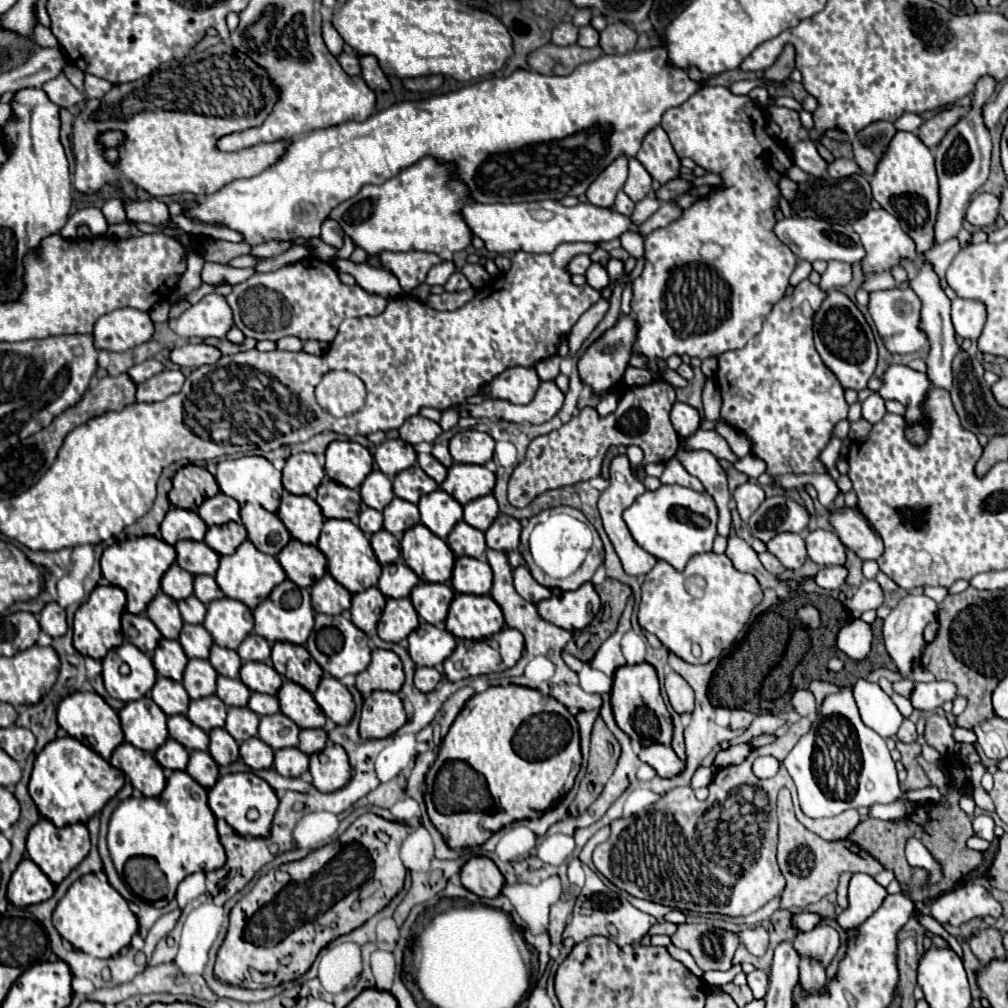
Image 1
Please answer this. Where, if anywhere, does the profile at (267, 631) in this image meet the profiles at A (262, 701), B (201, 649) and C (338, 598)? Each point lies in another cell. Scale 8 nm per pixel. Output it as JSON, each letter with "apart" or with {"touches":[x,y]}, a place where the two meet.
{"A":"apart","B":"apart","C":{"touches":[311,602]}}

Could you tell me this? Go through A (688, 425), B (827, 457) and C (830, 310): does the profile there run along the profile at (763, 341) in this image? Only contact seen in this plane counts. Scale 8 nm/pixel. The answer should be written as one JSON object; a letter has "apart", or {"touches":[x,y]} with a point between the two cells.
{"A":"apart","B":{"touches":[820,454]},"C":{"touches":[829,369]}}

